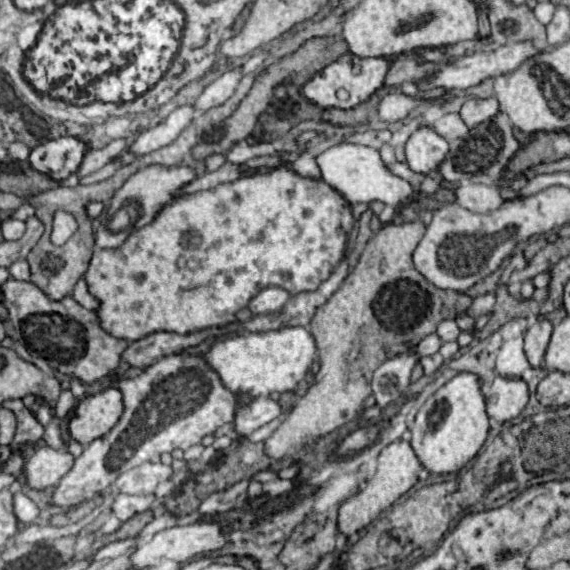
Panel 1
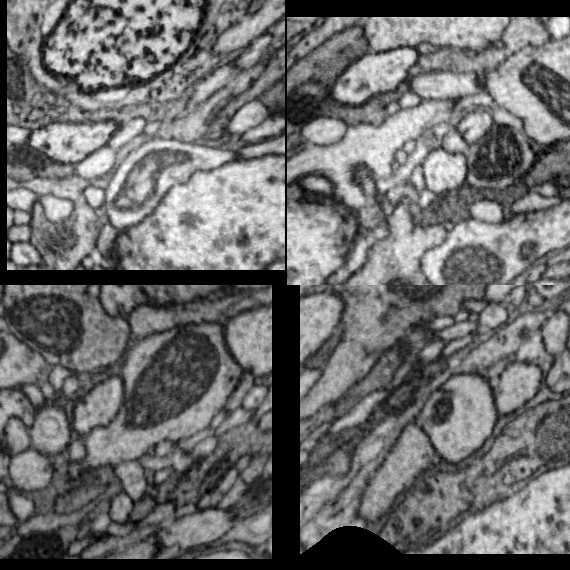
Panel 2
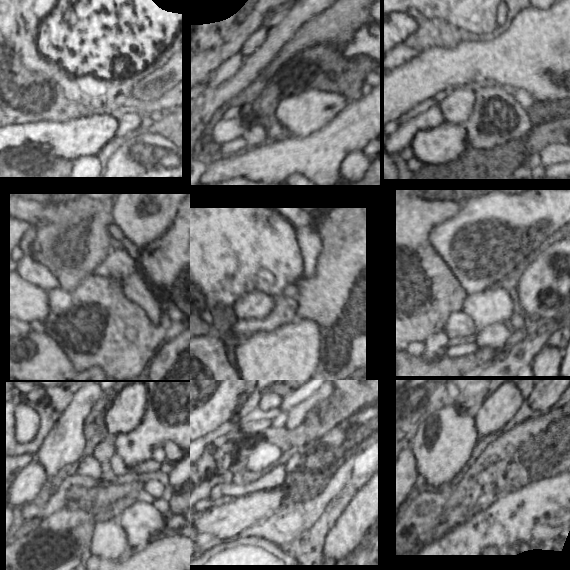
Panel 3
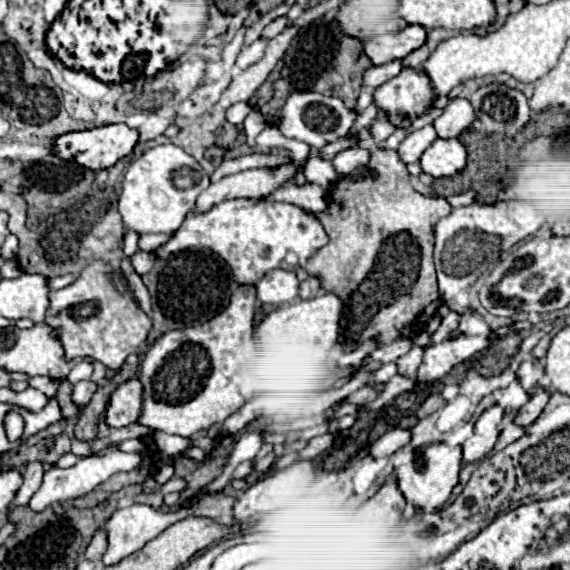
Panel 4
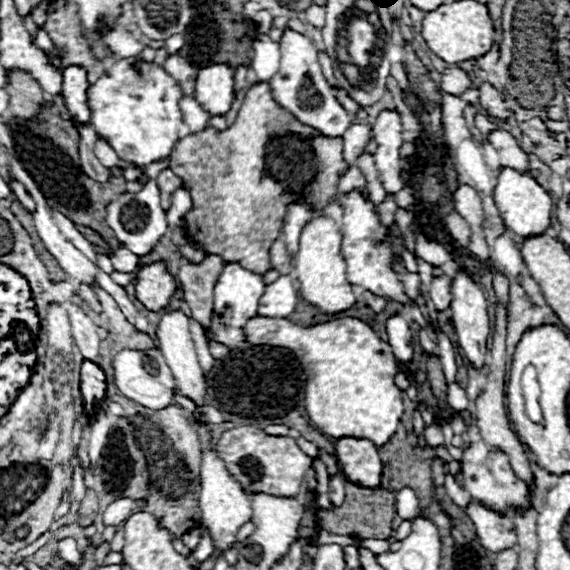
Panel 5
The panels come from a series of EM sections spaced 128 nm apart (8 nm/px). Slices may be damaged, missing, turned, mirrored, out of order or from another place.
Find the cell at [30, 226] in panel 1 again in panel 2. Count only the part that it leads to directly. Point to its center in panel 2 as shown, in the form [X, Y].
[18, 234]

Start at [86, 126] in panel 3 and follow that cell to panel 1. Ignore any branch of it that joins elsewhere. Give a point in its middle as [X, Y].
[57, 159]

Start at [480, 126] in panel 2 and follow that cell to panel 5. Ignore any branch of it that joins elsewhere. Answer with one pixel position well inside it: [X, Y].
[181, 68]

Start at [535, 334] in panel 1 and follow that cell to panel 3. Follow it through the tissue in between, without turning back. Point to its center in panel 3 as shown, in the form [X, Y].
[546, 366]

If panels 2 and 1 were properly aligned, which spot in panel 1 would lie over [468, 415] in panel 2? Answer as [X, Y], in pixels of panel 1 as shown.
[452, 437]

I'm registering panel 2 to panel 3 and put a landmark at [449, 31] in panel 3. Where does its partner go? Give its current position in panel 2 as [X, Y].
[457, 54]

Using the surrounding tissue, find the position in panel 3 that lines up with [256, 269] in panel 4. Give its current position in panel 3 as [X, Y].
[237, 285]

